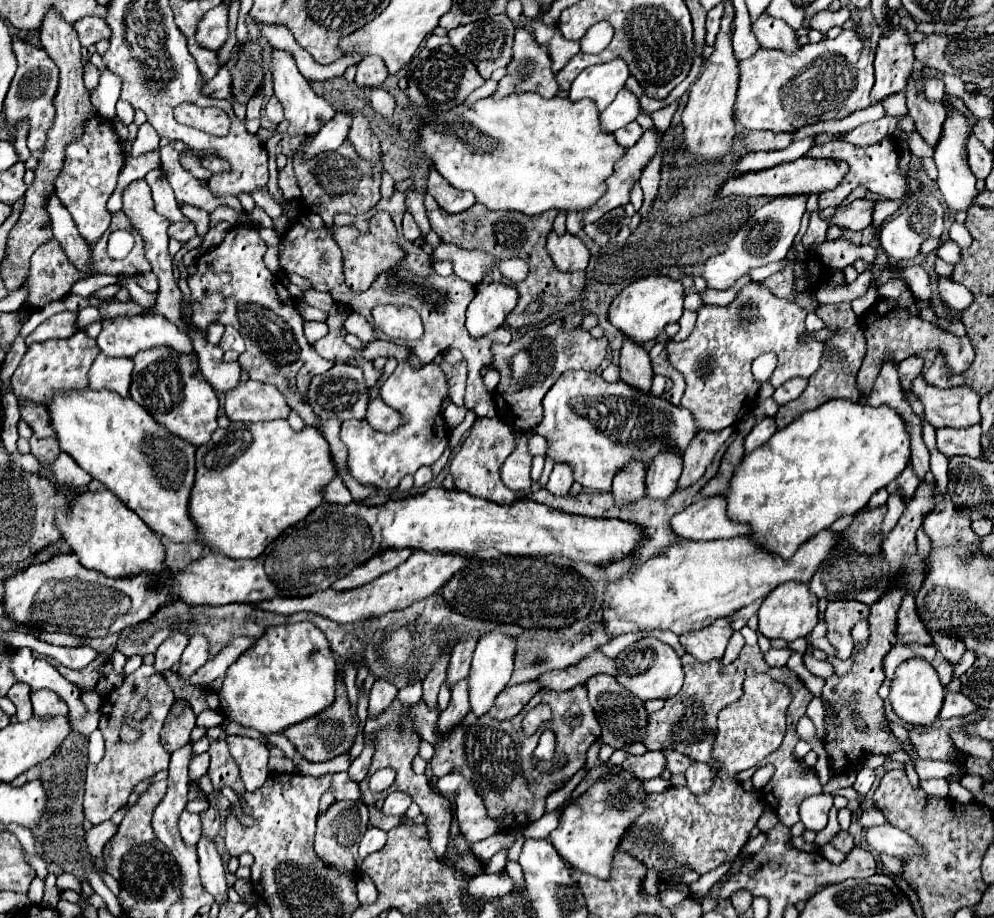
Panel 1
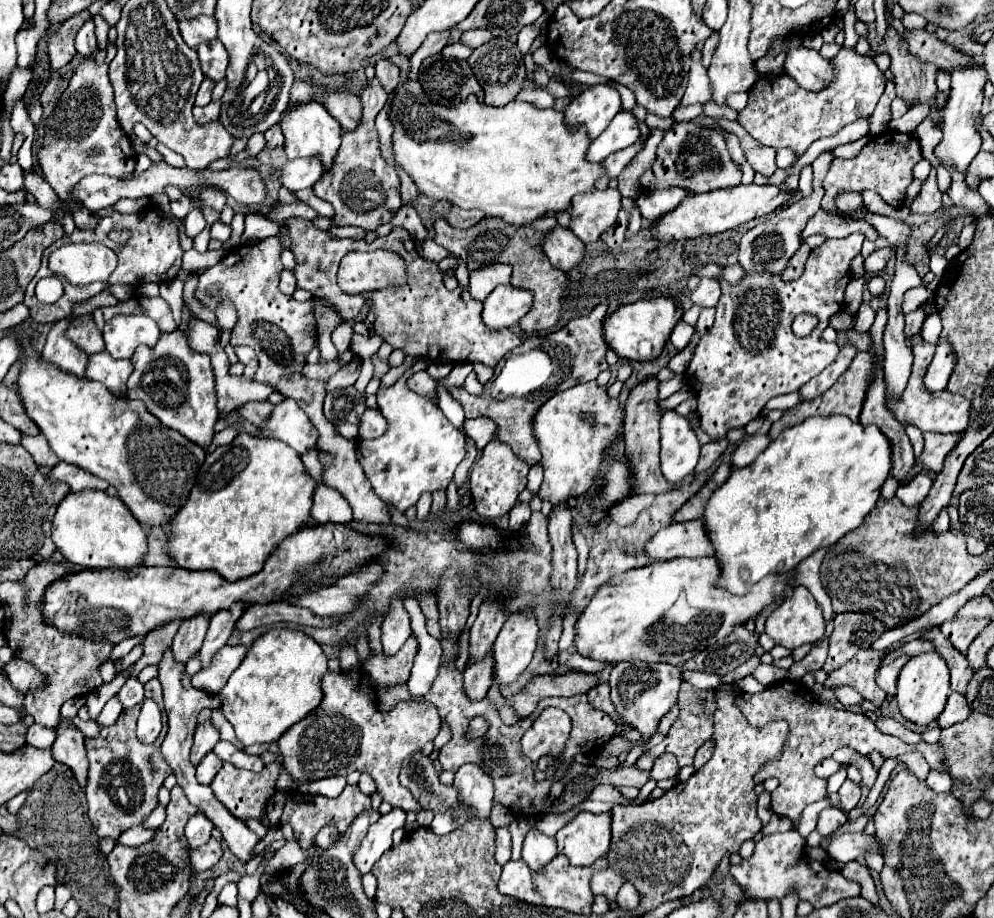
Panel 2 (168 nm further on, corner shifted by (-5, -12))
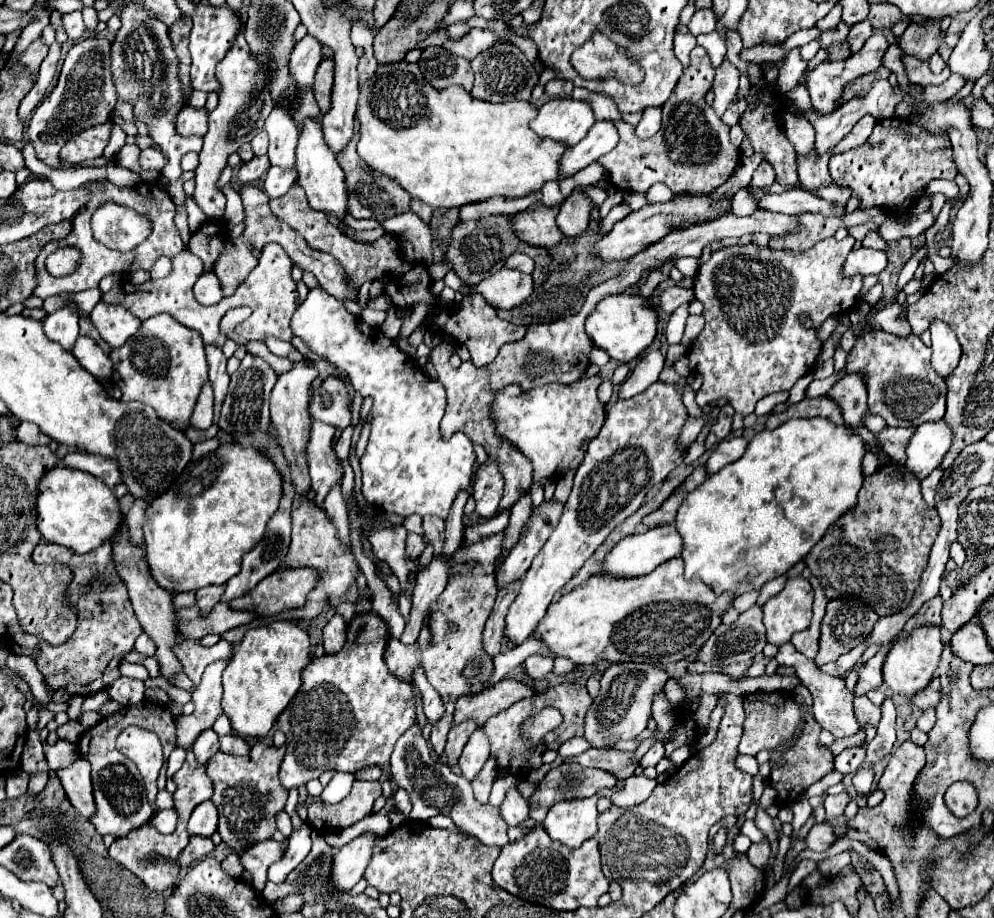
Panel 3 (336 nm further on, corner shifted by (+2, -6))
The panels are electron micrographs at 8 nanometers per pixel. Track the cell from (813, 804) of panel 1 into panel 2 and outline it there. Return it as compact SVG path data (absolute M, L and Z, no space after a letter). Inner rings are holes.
M825 808L821 814L819 814L819 820L817 820L817 832L821 836L827 836L827 834L833 834L839 826L843 826L847 822L847 816L843 810L839 808Z

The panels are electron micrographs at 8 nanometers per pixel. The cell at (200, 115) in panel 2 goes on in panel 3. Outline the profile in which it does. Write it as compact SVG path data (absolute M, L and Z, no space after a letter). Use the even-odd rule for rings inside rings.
M186 106L176 116L174 126L182 136L204 136L208 132L208 114L204 108L194 110L192 106Z

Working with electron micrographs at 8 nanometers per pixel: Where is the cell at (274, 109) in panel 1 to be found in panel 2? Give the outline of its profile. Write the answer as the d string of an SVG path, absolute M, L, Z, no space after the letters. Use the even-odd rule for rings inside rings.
M279 124L271 126L271 130L265 132L265 138L267 138L267 146L271 146L271 148L281 146L281 144L283 144L283 132L281 132L281 126L279 126Z

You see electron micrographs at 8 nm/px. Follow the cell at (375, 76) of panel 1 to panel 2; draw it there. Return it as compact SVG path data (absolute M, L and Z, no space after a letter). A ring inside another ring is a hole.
M379 60L375 64L375 78L379 84L383 84L383 90L391 92L399 84L399 68L395 64L389 64L389 60Z

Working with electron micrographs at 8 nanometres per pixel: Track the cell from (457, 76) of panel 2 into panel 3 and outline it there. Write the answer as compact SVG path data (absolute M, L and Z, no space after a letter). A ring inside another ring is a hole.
M428 46L424 48L418 66L424 74L424 78L434 86L434 88L448 88L448 86L462 86L466 92L472 90L474 84L474 74L470 70L470 62L450 54L448 50L444 52L440 46Z

